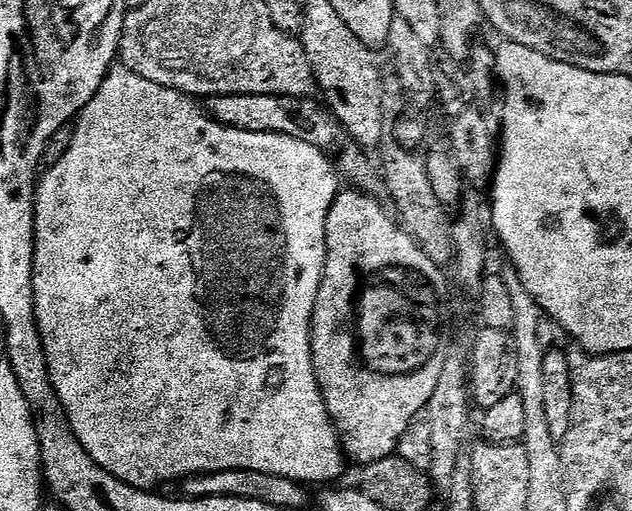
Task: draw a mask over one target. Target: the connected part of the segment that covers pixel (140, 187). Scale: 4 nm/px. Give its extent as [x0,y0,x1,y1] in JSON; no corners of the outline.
[34,66,346,490]

